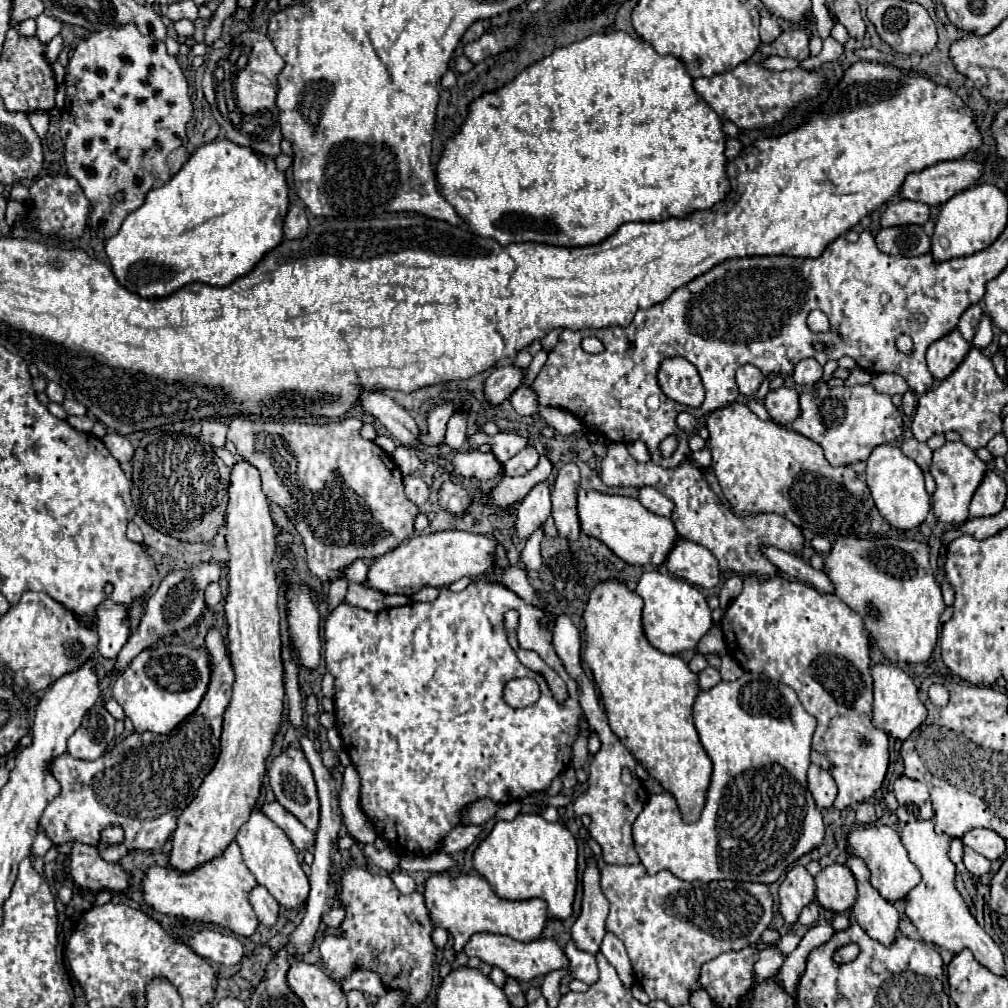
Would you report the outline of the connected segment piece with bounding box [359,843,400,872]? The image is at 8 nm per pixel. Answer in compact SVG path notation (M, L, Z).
M360 844L361 849L364 850L365 854L370 860L378 867L382 868L387 872L393 872L397 870L400 862L400 857L390 848L386 847L383 850L377 850L373 844Z

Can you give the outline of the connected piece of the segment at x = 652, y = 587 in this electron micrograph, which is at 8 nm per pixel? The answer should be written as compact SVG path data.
M652 570L642 574L642 578L638 580L636 594L642 596L644 600L642 612L644 634L648 642L664 654L680 654L684 650L696 650L700 638L712 628L712 610L708 608L704 594L686 580Z

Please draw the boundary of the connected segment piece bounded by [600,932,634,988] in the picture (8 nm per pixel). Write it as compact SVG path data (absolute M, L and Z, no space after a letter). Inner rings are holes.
M606 932L604 936L604 942L600 946L600 952L606 956L606 960L616 968L622 984L626 988L632 988L634 984L634 972L632 972L632 964L630 964L630 958L628 958L628 952L622 944L620 938L616 938L614 934Z

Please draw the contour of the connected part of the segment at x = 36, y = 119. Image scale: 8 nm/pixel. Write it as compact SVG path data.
M33 112L28 114L28 119L38 136L45 139L50 126L48 114L46 112Z

